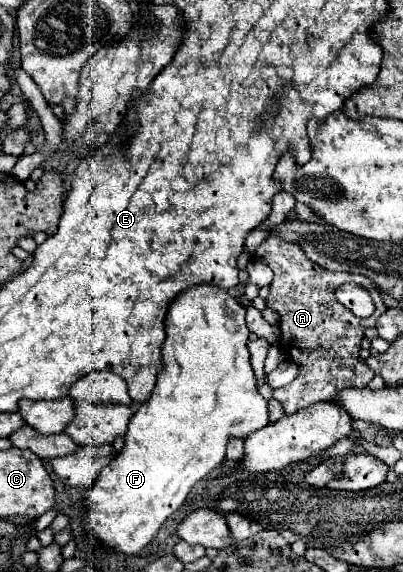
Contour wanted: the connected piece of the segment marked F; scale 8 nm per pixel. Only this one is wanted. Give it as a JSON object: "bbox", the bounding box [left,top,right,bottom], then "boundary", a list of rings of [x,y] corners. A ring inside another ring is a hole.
{"bbox":[86,286,268,554],"boundary":[[[194,286],[186,292],[182,292],[172,304],[170,304],[170,310],[168,310],[168,316],[166,316],[166,342],[162,346],[162,362],[164,362],[164,368],[160,370],[158,374],[158,384],[150,396],[148,402],[140,404],[140,408],[136,410],[136,414],[132,416],[130,424],[128,424],[128,432],[126,432],[126,442],[124,442],[124,448],[122,452],[102,470],[102,476],[98,478],[98,482],[94,484],[92,492],[90,492],[90,512],[88,512],[88,518],[86,518],[86,524],[88,524],[88,530],[92,534],[96,534],[96,538],[100,540],[102,546],[106,548],[114,548],[118,552],[124,552],[124,554],[138,554],[154,536],[156,532],[160,530],[160,526],[168,520],[168,516],[172,516],[186,500],[186,496],[190,494],[192,486],[202,480],[208,472],[212,472],[216,466],[222,464],[224,460],[224,454],[226,454],[226,442],[230,436],[238,436],[238,438],[246,438],[248,434],[264,428],[268,424],[268,402],[258,394],[258,386],[256,386],[256,378],[254,378],[254,372],[252,372],[252,366],[250,366],[250,352],[248,352],[248,328],[246,328],[246,322],[244,322],[244,314],[246,310],[238,304],[238,300],[234,296],[230,296],[226,290],[222,288],[216,288],[216,286]]]}

